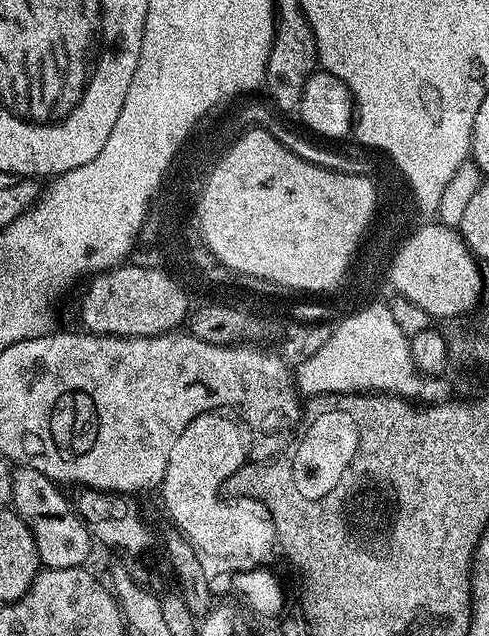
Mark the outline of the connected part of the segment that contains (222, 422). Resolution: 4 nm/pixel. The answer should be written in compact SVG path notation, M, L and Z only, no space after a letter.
M219 412L205 413L193 419L184 428L183 433L175 440L175 445L171 448L167 470L164 471L164 478L159 485L164 510L175 524L174 529L190 544L201 566L202 574L209 582L225 574L234 576L241 572L266 567L271 564L269 562L277 554L277 535L274 523L271 522L270 511L261 502L249 497L225 502L229 504L221 502L223 498L220 492L225 480L235 470L244 467L247 460L242 429L239 424L237 426L225 416L228 415Z

